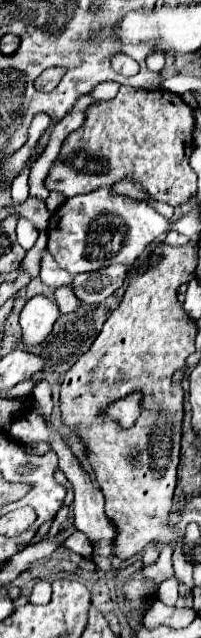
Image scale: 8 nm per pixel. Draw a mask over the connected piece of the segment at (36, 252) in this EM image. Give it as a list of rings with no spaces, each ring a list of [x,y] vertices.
[[[47,230],[40,231],[35,245],[27,251],[26,256],[21,262],[20,269],[28,272],[32,279],[39,275],[41,254],[46,249],[47,240]]]

